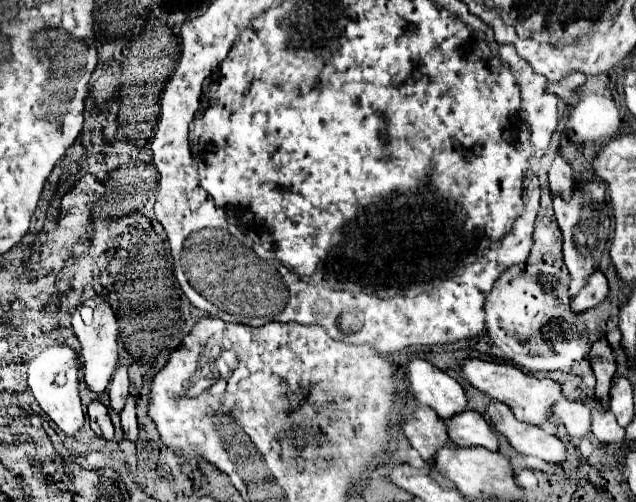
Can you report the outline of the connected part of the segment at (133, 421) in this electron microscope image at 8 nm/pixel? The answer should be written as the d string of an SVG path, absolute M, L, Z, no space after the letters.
M129 396L127 398L127 404L123 408L123 412L119 414L121 416L121 428L123 428L123 434L135 442L139 432L137 432L137 416L135 416L135 396Z

